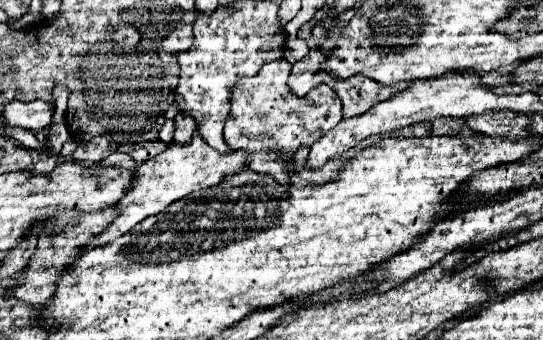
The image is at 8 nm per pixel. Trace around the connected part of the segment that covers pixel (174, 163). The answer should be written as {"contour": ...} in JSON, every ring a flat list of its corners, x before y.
{"contour":[[195,130,189,144,185,144,185,146,169,144,165,152,157,154,155,158,143,162,137,168,135,184,115,204,115,208,119,208,121,214,115,218,115,222,103,234,95,236,91,246,87,246,85,250,91,250,95,246,103,246,107,242,113,242,115,238,127,234,137,222,145,220,147,216,155,216,155,214,163,212,171,202,181,200,191,192,197,192,197,190,209,188,209,186,217,186,223,180,223,176,229,176,229,174,237,172,243,166,247,166,247,154,245,152,239,150,239,152,231,152,231,154,221,156,219,152,211,150,209,144,199,136,199,130]]}

